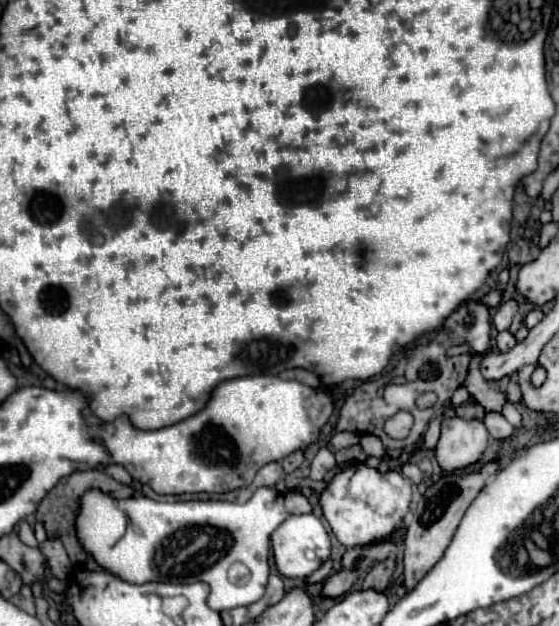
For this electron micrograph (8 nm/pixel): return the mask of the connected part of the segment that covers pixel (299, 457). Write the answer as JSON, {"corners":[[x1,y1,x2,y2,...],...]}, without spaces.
{"corners":[[297,450,297,452,289,454,285,460,281,460,285,472,293,472,293,470,297,470,297,468,301,466,301,462,303,462,303,450]]}

